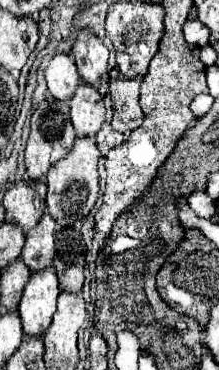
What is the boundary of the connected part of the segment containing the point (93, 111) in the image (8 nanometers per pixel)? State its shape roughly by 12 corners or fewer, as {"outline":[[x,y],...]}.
{"outline":[[81,83],[69,101],[77,137],[105,123],[101,95]]}

